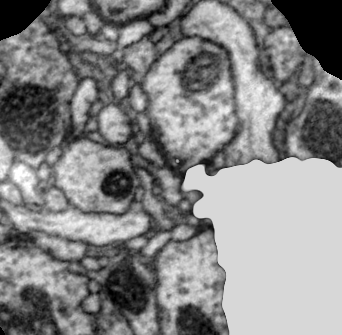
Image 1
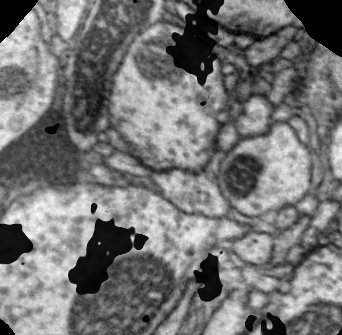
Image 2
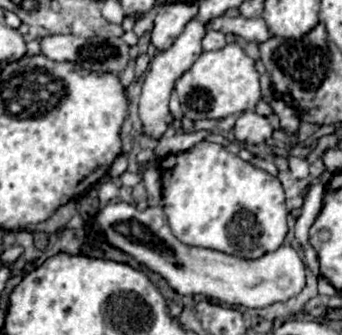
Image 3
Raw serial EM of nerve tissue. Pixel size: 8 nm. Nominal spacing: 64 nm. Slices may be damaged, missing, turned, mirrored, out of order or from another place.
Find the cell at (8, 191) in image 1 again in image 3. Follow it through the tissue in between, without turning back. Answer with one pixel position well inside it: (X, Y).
(253, 9)

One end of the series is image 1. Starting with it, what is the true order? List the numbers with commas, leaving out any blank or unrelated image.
1, 3, 2

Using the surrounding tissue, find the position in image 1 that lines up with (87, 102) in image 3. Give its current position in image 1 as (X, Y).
(173, 278)

